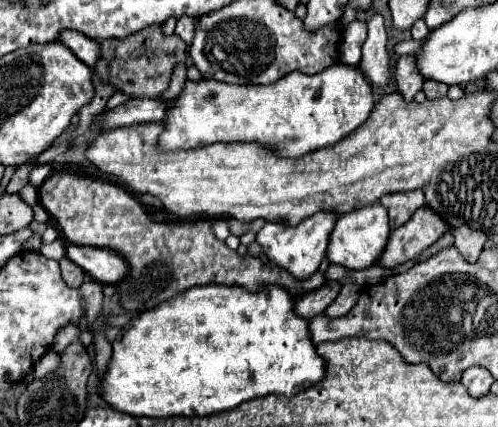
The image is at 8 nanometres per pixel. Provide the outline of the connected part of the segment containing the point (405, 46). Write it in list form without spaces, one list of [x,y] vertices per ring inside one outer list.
[[[410,39],[408,41],[401,41],[395,45],[394,51],[399,56],[412,54],[415,51],[417,51],[417,49],[419,49],[419,47],[421,47],[423,43],[425,43],[425,39],[422,39],[421,41],[417,41],[413,39]]]

